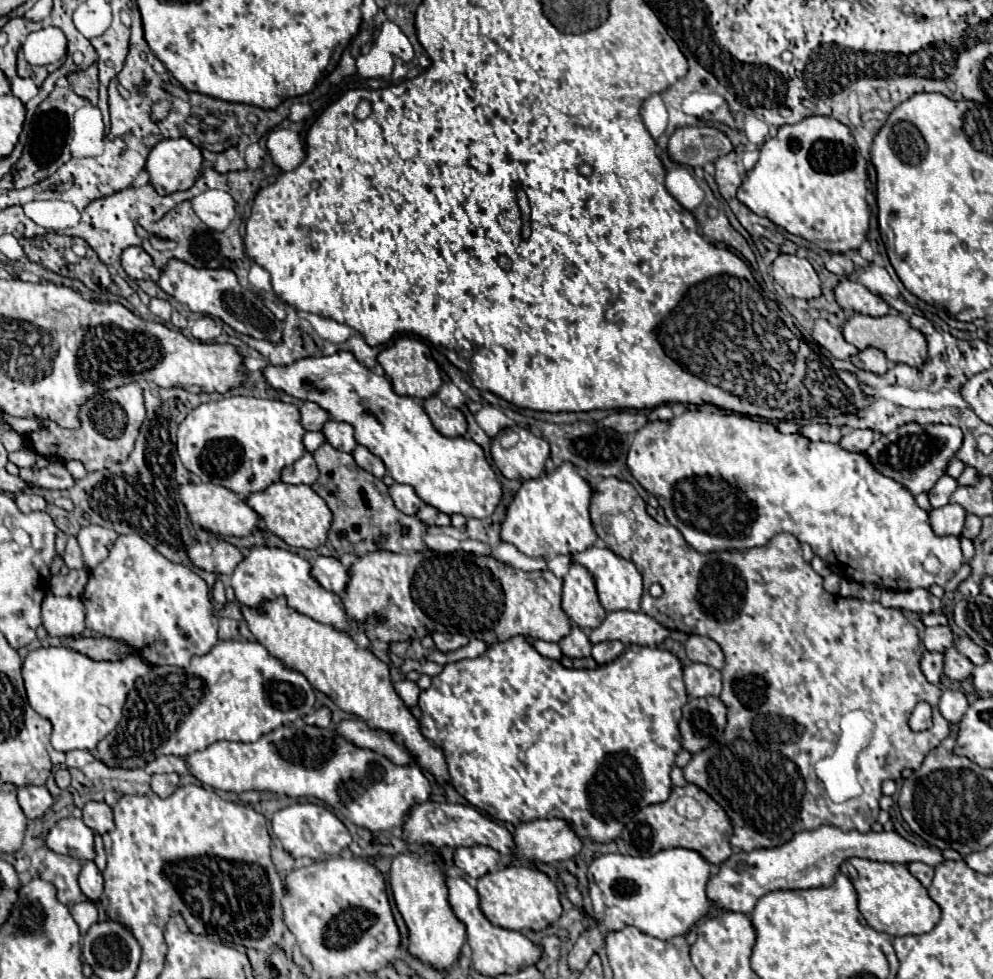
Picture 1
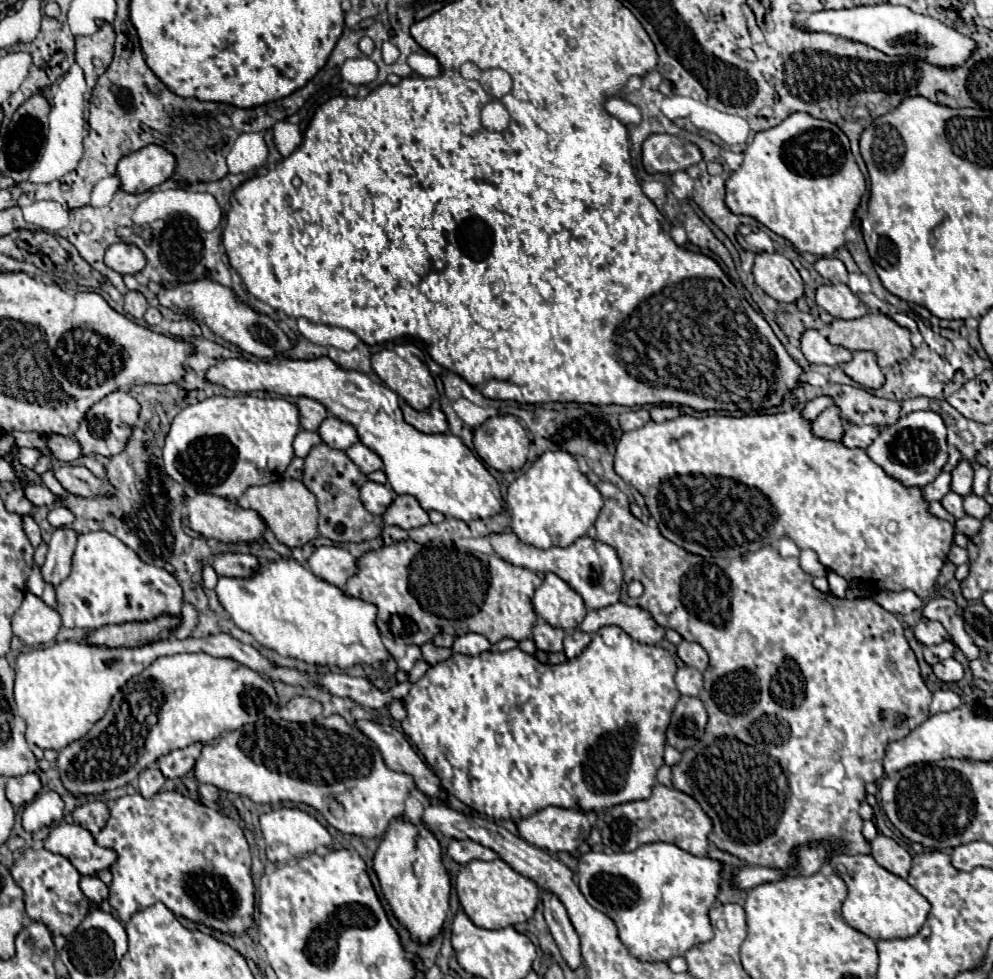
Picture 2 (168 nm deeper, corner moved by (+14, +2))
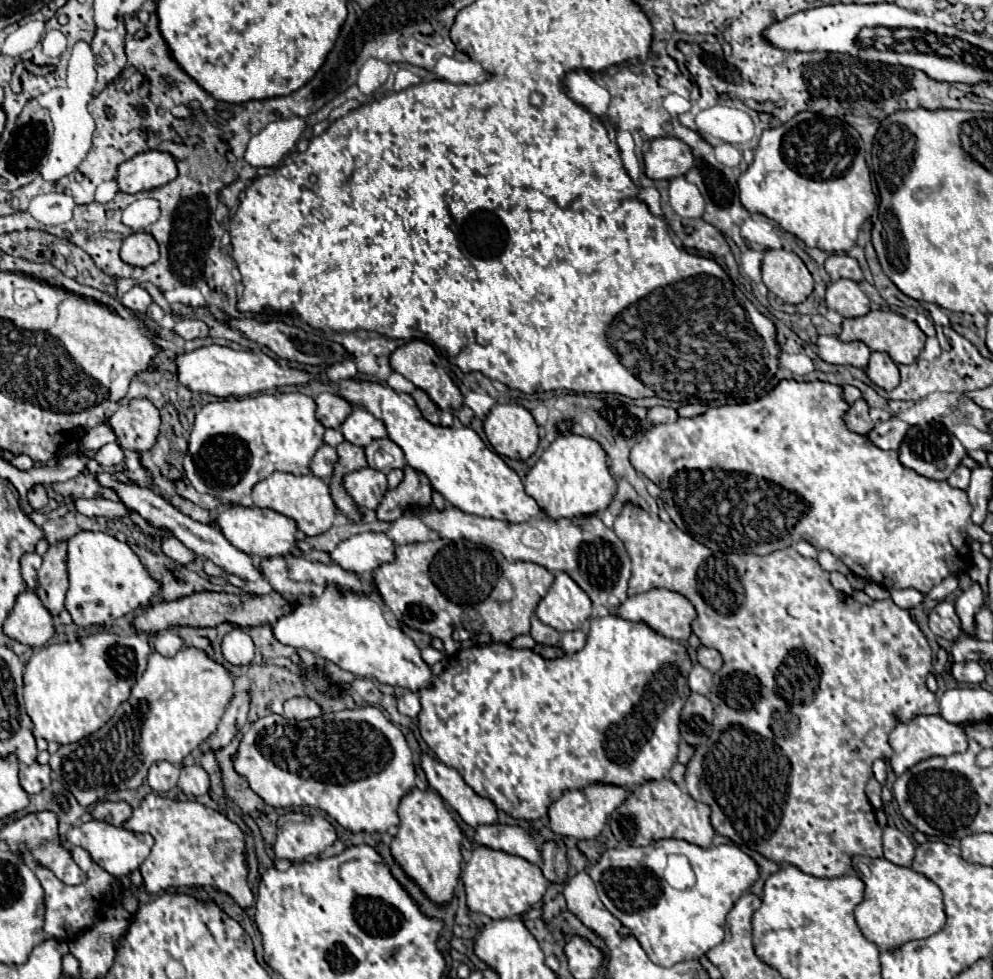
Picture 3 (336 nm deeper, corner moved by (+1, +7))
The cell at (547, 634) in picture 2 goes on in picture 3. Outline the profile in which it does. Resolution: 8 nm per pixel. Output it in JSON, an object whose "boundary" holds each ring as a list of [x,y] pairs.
{"boundary":[[[535,616],[531,618],[531,632],[529,632],[529,636],[537,644],[545,644],[545,646],[557,646],[559,644],[559,638],[561,638],[561,634],[555,628],[539,622]]]}

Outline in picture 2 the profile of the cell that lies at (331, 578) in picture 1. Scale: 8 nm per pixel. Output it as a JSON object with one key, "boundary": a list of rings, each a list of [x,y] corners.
{"boundary":[[[318,547],[308,559],[308,567],[322,581],[344,589],[346,581],[356,573],[356,557],[342,547]]]}

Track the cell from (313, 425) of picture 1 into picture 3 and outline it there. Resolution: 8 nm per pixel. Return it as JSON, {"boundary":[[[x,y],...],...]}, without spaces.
{"boundary":[[[335,392],[319,394],[315,404],[317,404],[317,420],[325,428],[339,430],[341,424],[345,422],[345,418],[349,416],[349,412],[353,412],[353,406]]]}

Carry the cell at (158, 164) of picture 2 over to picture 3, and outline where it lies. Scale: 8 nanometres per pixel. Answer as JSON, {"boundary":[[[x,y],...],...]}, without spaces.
{"boundary":[[[147,150],[117,168],[117,186],[121,192],[137,194],[165,186],[177,176],[177,166],[171,154],[159,150]]]}

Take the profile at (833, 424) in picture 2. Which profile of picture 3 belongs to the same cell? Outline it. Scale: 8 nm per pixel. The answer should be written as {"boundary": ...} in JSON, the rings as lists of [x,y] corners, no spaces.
{"boundary":[[[863,398],[857,400],[855,404],[851,404],[851,408],[849,408],[847,414],[845,414],[845,424],[847,424],[847,428],[849,428],[851,432],[863,434],[863,436],[873,430],[875,422],[871,420],[871,416],[869,416],[869,406],[867,406],[867,402],[865,402]]]}

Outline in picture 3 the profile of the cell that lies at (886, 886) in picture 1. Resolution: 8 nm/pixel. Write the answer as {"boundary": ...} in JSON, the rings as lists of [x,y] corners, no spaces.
{"boundary":[[[853,858],[855,864],[865,864],[869,868],[869,876],[861,876],[865,880],[865,898],[855,908],[855,920],[863,932],[863,936],[877,944],[879,950],[897,950],[909,940],[921,940],[937,934],[945,926],[943,912],[943,896],[937,884],[929,878],[913,872],[911,868],[895,866],[885,858]]]}

